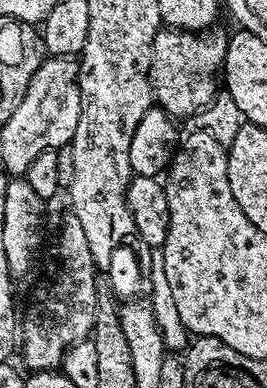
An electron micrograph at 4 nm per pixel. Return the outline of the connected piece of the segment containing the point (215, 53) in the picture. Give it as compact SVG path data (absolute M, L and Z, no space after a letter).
M162 27L157 30L155 39L153 40L153 46L151 47L151 67L149 68L149 82L153 88L153 100L160 108L164 109L170 117L174 119L180 119L180 117L189 117L192 115L200 114L201 110L205 108L213 99L213 94L218 92L219 78L222 76L225 67L225 52L229 46L229 37L226 34L217 33L214 37L205 37L209 35L202 35L197 31L182 31L172 27Z

